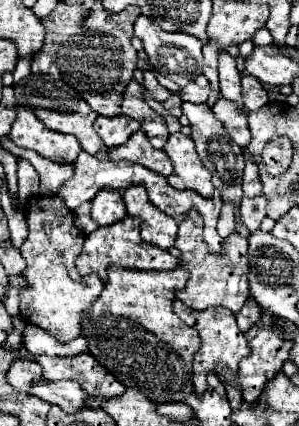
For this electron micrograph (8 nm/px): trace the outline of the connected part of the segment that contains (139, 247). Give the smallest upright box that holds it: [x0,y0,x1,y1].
[77,217,179,281]

